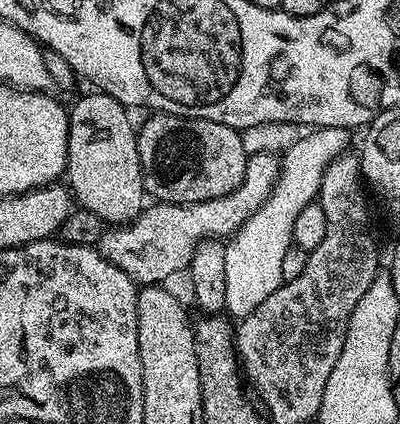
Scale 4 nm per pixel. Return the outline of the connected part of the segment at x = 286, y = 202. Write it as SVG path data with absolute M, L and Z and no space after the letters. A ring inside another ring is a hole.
M327 121L326 123L307 123L308 133L299 141L286 147L280 147L275 154L278 168L276 176L269 186L268 194L254 207L250 215L238 223L237 228L225 237L225 299L233 304L234 309L240 311L242 316L250 315L271 293L275 293L285 284L285 250L289 242L294 242L296 227L302 213L318 198L319 189L327 169L339 157L352 154L357 150L359 127L355 123L343 121Z

